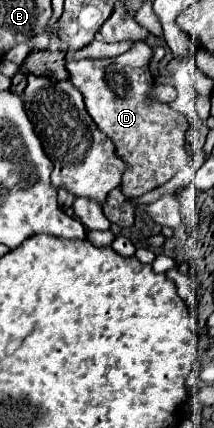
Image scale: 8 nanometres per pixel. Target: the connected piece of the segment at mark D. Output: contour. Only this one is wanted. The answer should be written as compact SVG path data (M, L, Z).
M135 41L123 55L107 59L85 57L65 65L69 81L81 91L87 111L99 131L115 143L115 153L127 161L121 191L131 199L165 185L189 161L189 151L185 149L185 131L189 129L187 117L169 105L147 99L153 87L153 75L149 71L151 55L153 49L145 41Z

